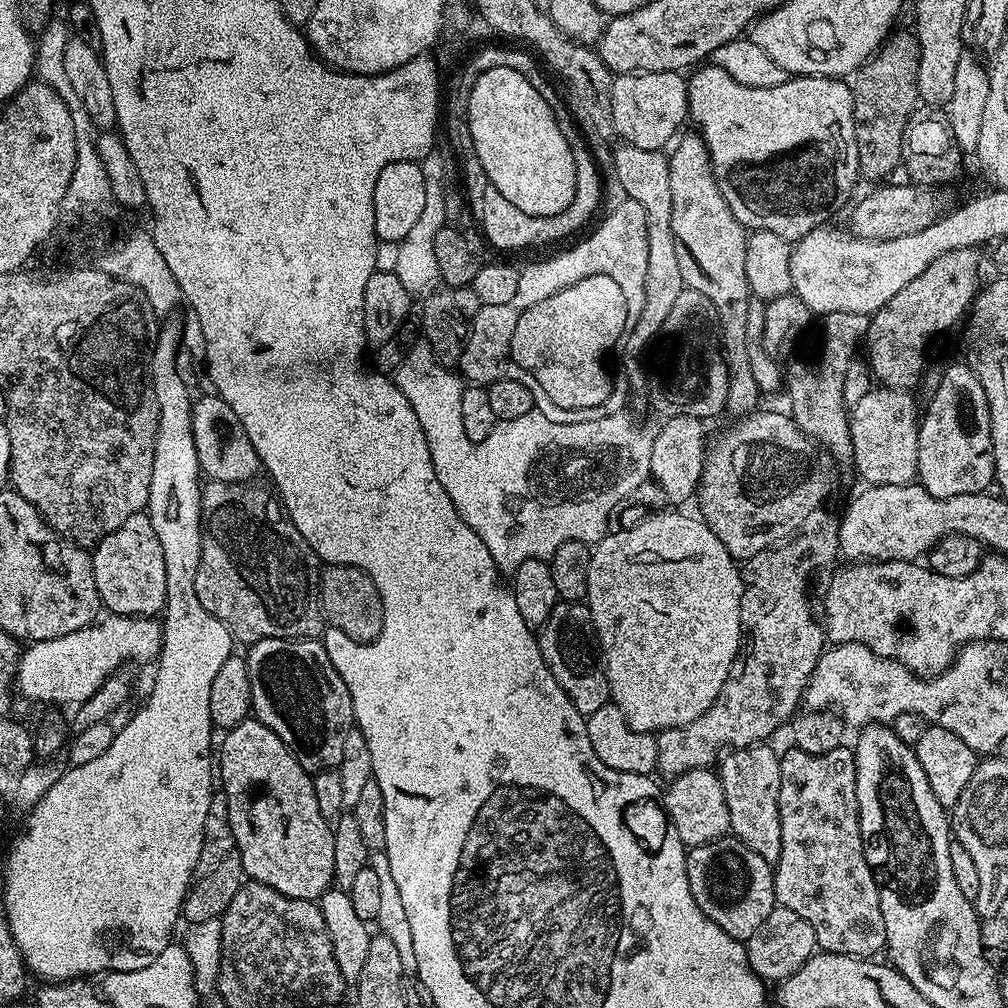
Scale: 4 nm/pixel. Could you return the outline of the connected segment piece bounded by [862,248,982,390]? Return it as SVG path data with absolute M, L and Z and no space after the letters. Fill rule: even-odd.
M962 248L942 254L942 258L934 258L934 262L930 262L930 266L926 266L926 270L922 270L922 274L914 278L914 282L902 286L902 290L898 290L898 294L894 294L894 298L890 298L886 306L872 313L868 322L868 334L864 337L862 344L865 349L868 347L866 368L877 385L912 390L915 389L916 383L919 385L925 379L924 363L928 360L928 343L935 336L942 335L947 328L954 327L956 323L959 325L965 319L966 313L971 309L982 287L979 254L980 252L975 248Z

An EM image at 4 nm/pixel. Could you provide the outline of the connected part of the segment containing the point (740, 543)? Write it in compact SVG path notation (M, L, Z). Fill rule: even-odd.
M757 410L749 412L747 416L737 419L736 424L729 430L725 436L720 436L716 441L711 441L710 447L707 449L704 458L704 469L700 475L700 487L698 489L698 501L700 500L700 512L704 523L710 526L710 530L714 530L714 534L718 534L718 538L722 542L722 546L726 546L733 558L738 562L749 560L754 554L758 554L762 550L771 548L781 542L787 541L789 537L793 535L804 524L804 519L811 514L815 508L820 508L824 504L824 499L832 492L832 487L836 484L836 468L831 456L816 444L801 428L792 421L791 415L785 414L784 416L780 412L763 412L763 410Z

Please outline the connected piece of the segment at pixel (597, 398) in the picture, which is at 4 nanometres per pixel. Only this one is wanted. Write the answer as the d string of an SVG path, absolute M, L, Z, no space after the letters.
M590 275L522 312L511 338L512 360L536 378L546 396L558 406L567 409L593 408L607 403L613 395L612 380L605 366L606 356L614 344L616 346L623 339L629 322L630 309L622 286L609 275Z

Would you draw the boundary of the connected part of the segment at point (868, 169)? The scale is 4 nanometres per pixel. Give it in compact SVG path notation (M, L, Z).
M893 31L879 50L851 77L854 102L854 138L858 142L858 166L866 181L884 182L904 159L904 135L912 113L917 111L920 43L915 31Z

